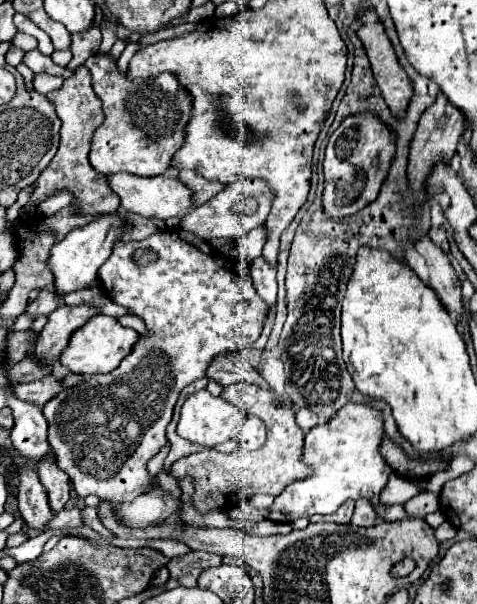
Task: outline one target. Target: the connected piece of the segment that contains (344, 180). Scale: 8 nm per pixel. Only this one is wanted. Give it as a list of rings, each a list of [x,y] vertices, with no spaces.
[[[370,113],[352,115],[342,121],[342,125],[332,133],[326,155],[322,163],[324,171],[324,195],[322,195],[322,209],[328,219],[344,219],[378,197],[380,185],[388,173],[388,165],[394,157],[394,141],[392,133],[376,121]]]

